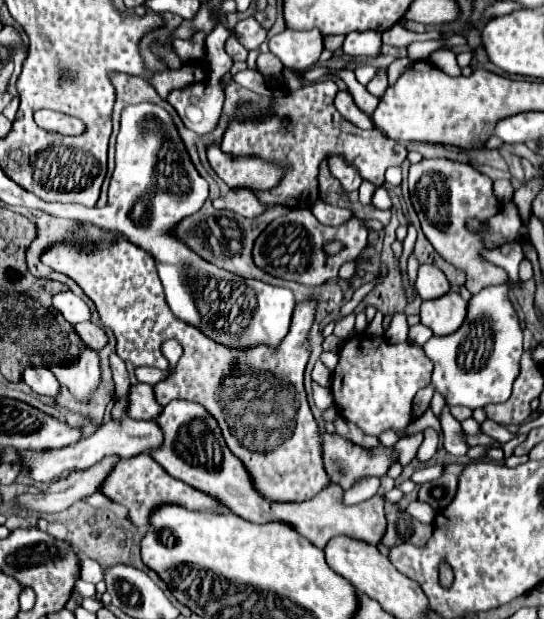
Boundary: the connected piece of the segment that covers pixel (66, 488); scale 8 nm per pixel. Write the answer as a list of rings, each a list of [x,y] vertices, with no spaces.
[[[107,455],[85,471],[77,471],[69,475],[65,481],[55,481],[51,487],[39,495],[21,493],[17,497],[19,509],[27,511],[43,511],[43,513],[59,513],[69,509],[75,501],[83,501],[85,497],[99,491],[103,479],[113,469],[113,463],[119,461],[119,455]]]

